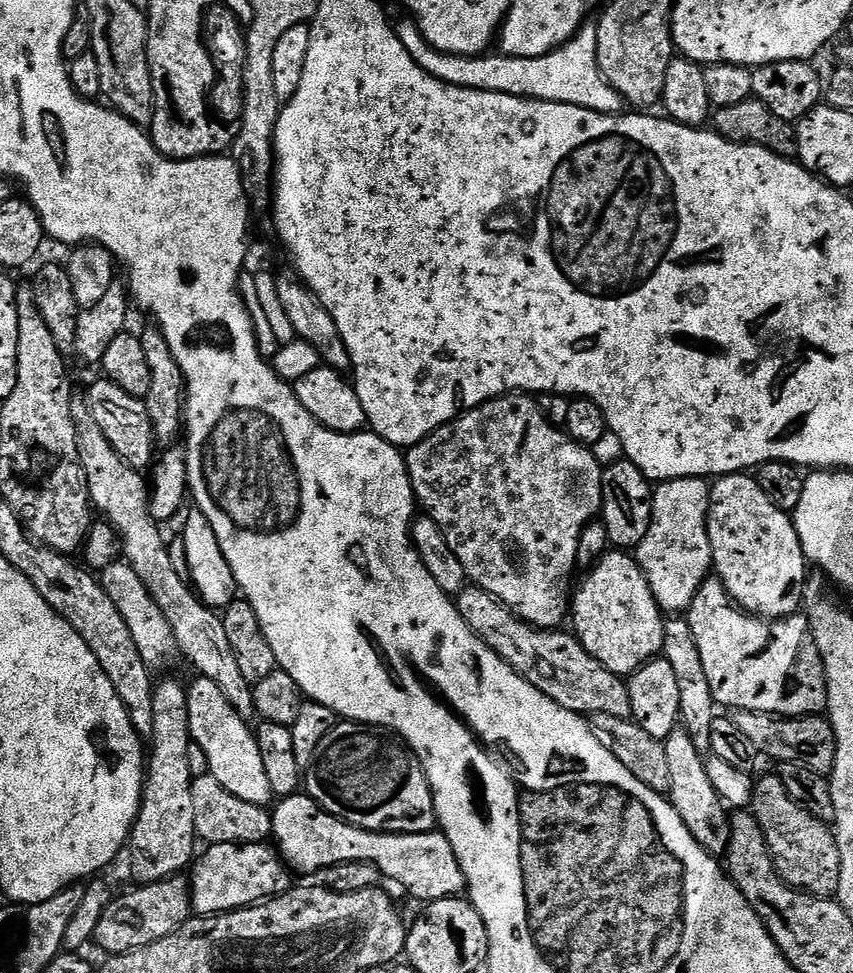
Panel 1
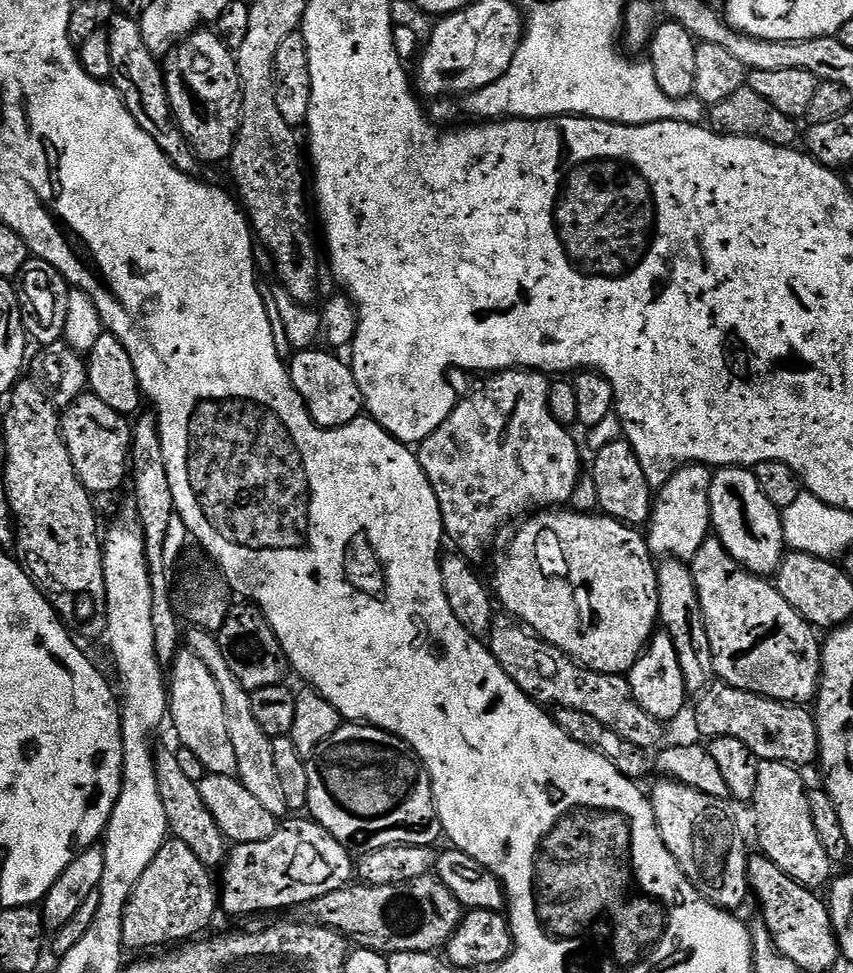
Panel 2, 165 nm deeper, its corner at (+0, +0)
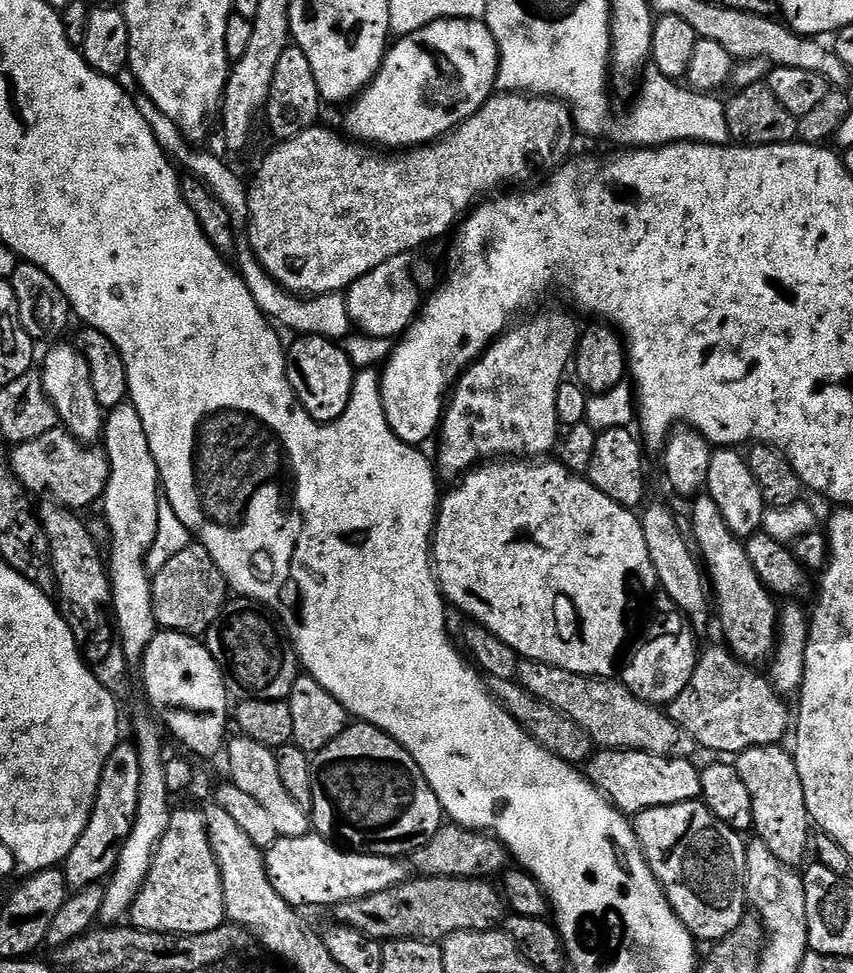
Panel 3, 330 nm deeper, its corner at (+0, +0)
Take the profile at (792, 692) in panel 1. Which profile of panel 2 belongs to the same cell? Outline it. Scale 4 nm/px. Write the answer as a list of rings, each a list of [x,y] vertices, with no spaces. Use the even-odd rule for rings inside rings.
[[[715,538],[706,539],[702,546],[698,546],[698,554],[694,554],[690,567],[694,574],[694,586],[698,586],[698,602],[702,602],[706,634],[710,634],[716,680],[738,690],[780,700],[784,704],[804,706],[815,701],[816,692],[820,688],[821,637],[816,637],[819,636],[817,629],[807,624],[798,610],[794,610],[794,606],[782,598],[775,583],[746,571],[724,549],[722,542]]]

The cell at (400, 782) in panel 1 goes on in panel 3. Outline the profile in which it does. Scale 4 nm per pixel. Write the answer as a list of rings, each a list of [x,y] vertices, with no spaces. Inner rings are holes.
[[[363,722],[349,723],[348,729],[342,734],[338,734],[338,738],[334,738],[334,742],[330,742],[330,746],[326,746],[318,753],[311,757],[312,762],[312,785],[314,786],[314,798],[312,799],[312,810],[310,813],[311,823],[314,825],[315,831],[319,835],[335,842],[337,845],[343,846],[345,849],[362,852],[366,856],[391,856],[393,858],[404,858],[411,854],[414,850],[418,850],[422,846],[426,846],[432,841],[432,838],[438,834],[438,830],[445,823],[444,807],[438,802],[438,798],[434,794],[434,790],[430,786],[430,782],[426,782],[426,778],[422,774],[422,770],[418,766],[418,762],[414,762],[414,758],[409,754],[400,743],[392,736],[387,736],[380,728],[375,728],[373,724],[365,724]]]

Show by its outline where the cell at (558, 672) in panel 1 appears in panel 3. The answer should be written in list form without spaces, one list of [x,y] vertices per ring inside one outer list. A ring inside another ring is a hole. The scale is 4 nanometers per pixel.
[[[524,660],[518,668],[518,683],[542,702],[554,706],[559,712],[565,712],[570,719],[578,722],[578,726],[582,726],[590,734],[593,745],[604,750],[627,748],[629,752],[649,752],[655,756],[670,756],[677,760],[695,757],[695,752],[698,752],[696,740],[690,738],[690,734],[686,734],[686,730],[682,730],[680,724],[673,722],[668,717],[667,711],[661,710],[655,703],[641,700],[639,696],[635,696],[631,690],[625,688],[622,683],[611,684],[612,682],[608,678],[579,676],[573,672],[567,672],[561,668],[533,660]]]

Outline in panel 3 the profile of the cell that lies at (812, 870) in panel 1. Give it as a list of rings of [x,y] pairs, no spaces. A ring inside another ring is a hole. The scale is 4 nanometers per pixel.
[[[771,744],[748,748],[735,757],[734,767],[746,782],[746,790],[750,790],[750,798],[754,802],[755,835],[769,847],[770,853],[780,863],[799,866],[810,856],[810,817],[806,810],[806,794],[802,794],[802,778],[798,778],[796,757],[784,746]]]

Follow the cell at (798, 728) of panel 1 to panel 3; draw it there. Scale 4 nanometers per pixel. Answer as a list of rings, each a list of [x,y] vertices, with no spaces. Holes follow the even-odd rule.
[[[727,647],[712,648],[699,657],[696,669],[688,684],[666,708],[668,717],[690,734],[701,749],[709,748],[712,752],[732,752],[739,754],[748,748],[779,745],[784,735],[790,732],[790,712],[784,705],[785,697],[772,687],[767,679],[756,676],[757,669],[732,655]]]

